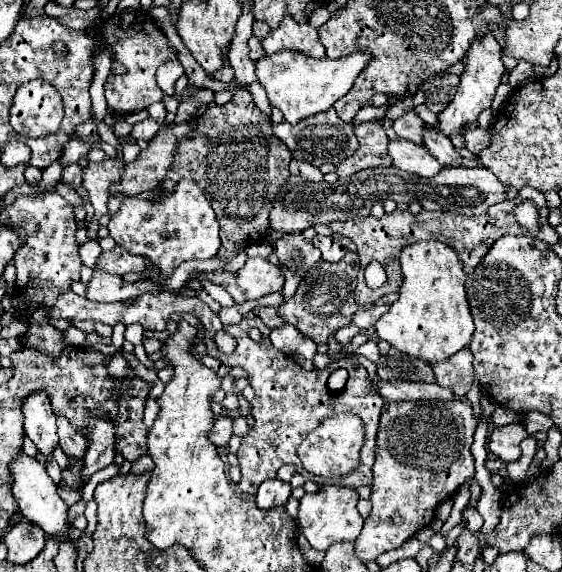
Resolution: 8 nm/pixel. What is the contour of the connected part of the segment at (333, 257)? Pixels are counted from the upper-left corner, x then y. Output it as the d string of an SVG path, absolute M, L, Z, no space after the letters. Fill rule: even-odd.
M315 236L311 242L313 242L313 246L317 246L321 250L325 262L337 262L347 252L347 248L341 246L339 242L335 242L331 236Z

